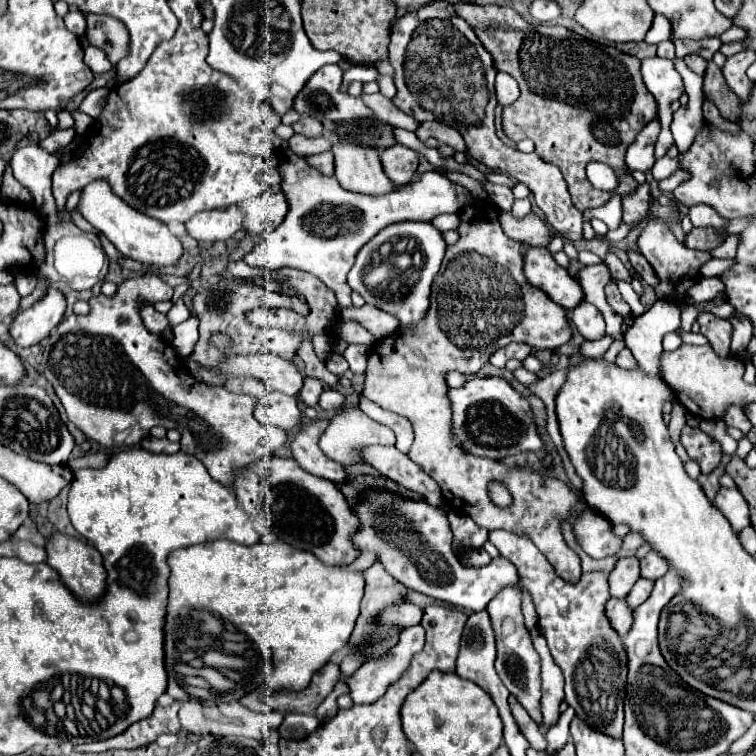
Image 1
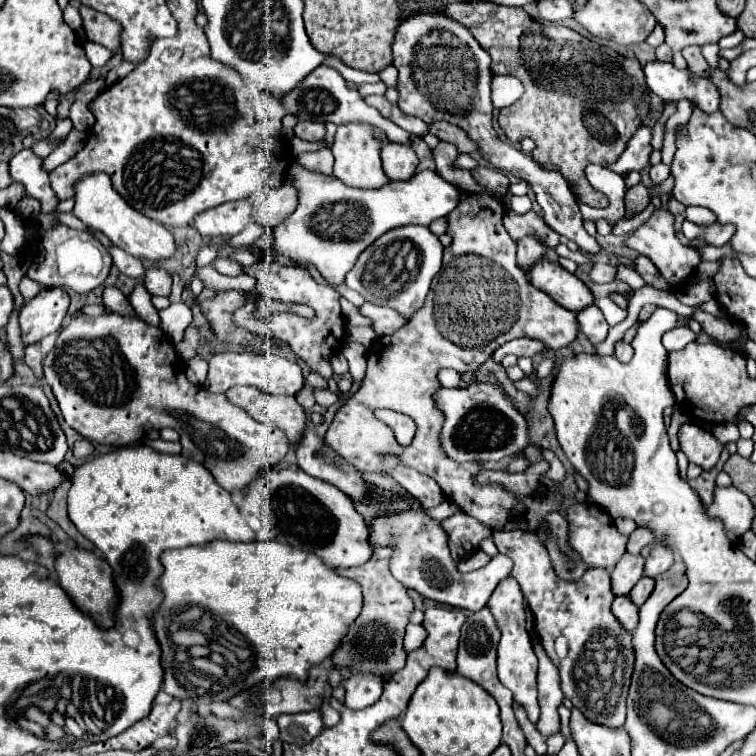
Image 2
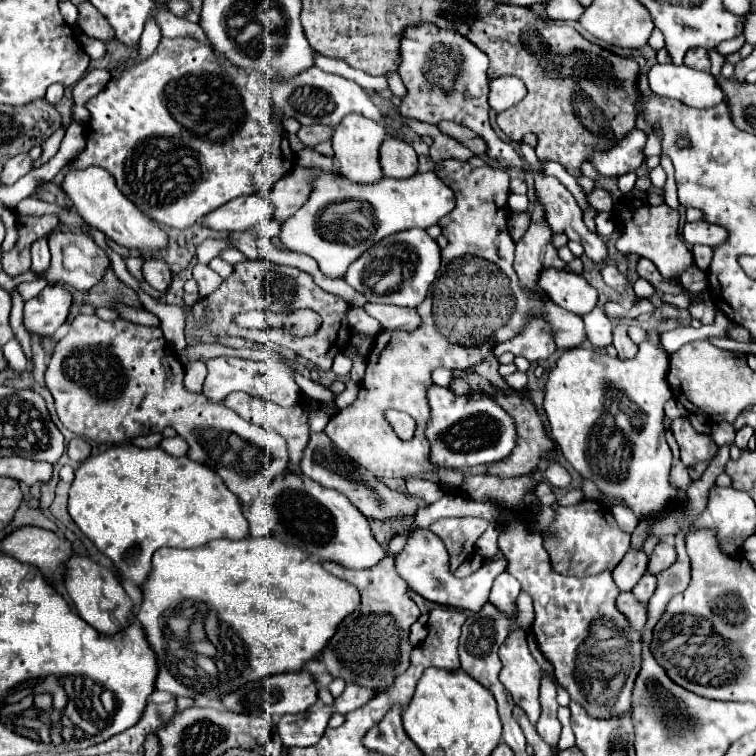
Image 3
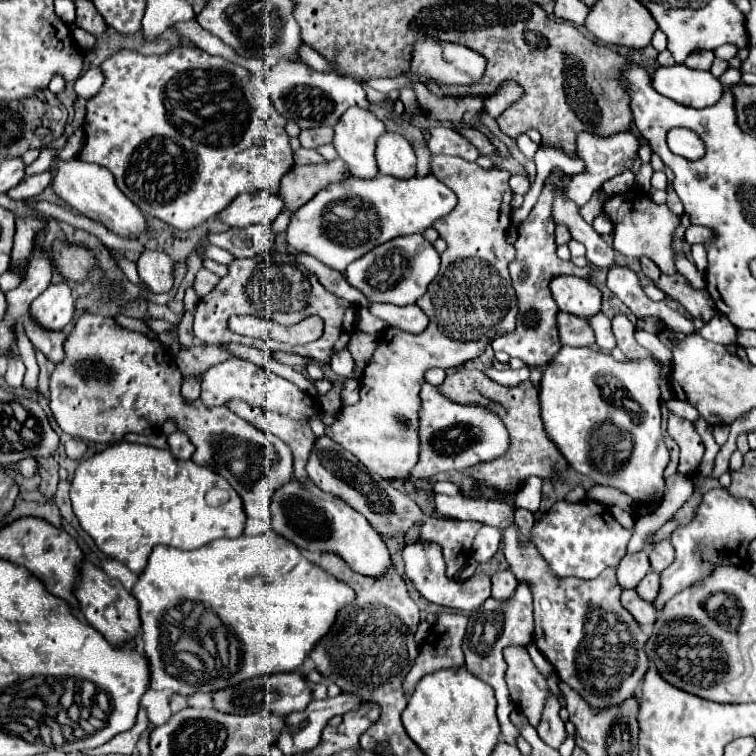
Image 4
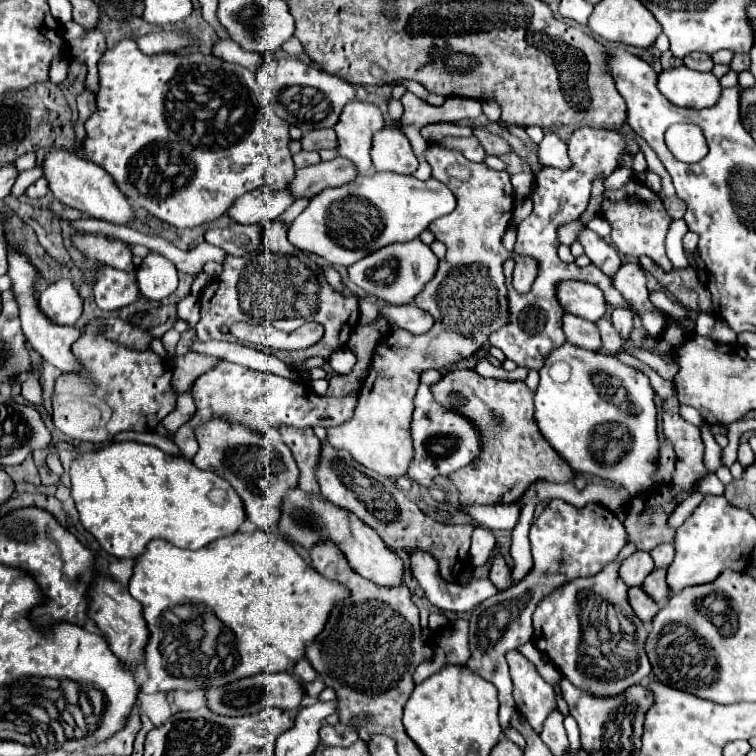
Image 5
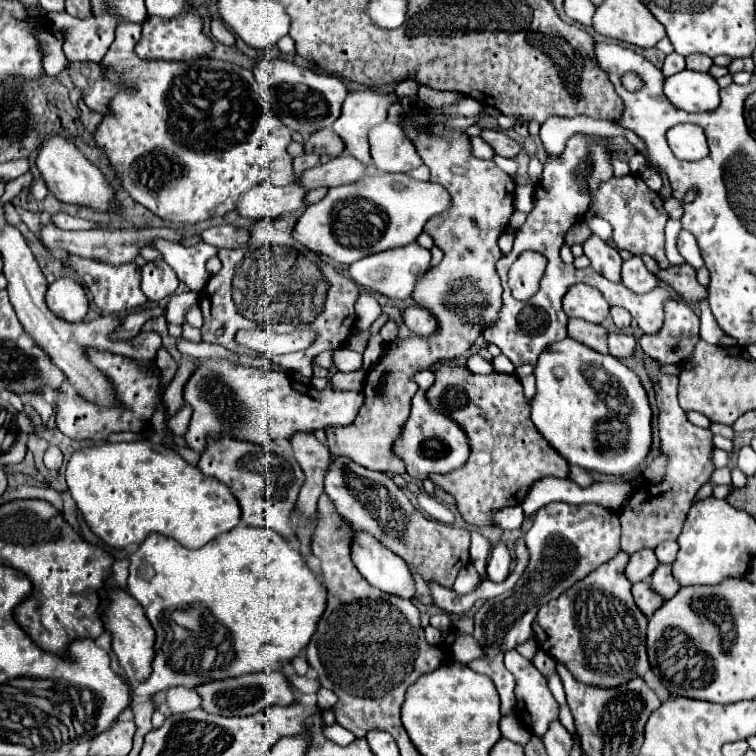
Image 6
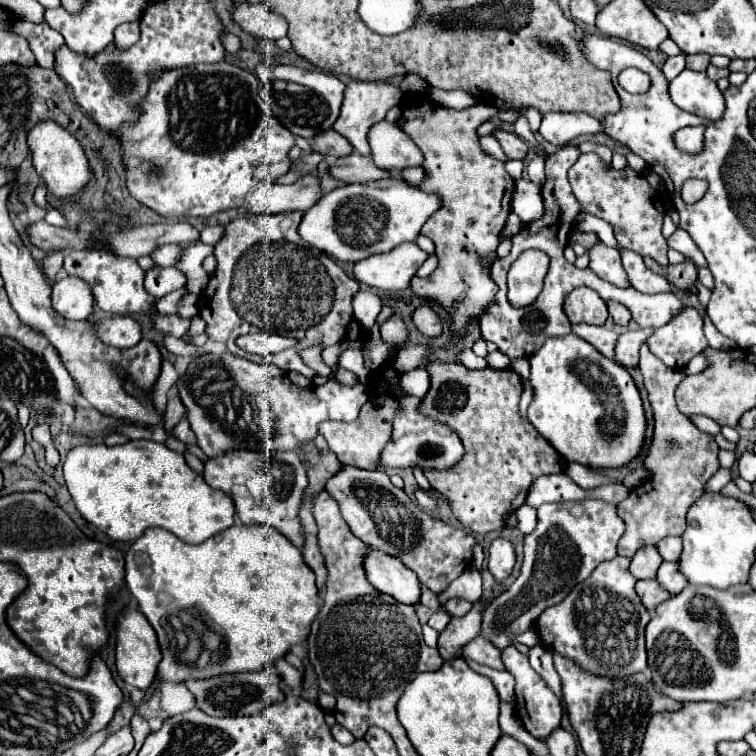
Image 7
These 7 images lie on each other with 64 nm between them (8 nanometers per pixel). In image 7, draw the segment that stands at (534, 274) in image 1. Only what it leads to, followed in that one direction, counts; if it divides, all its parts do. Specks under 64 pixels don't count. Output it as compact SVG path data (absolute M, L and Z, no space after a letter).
M574 288L564 302L564 312L570 322L586 322L594 326L602 326L608 318L608 306L598 296L596 290L590 288Z

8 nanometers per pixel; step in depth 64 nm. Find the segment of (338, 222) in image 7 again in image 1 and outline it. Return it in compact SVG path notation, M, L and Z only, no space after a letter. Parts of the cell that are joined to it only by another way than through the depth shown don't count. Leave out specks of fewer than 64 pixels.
M290 148L284 150L278 174L282 178L280 186L288 202L288 214L278 228L270 230L264 240L244 256L244 262L266 270L294 268L314 274L336 294L340 306L352 304L352 288L346 282L346 274L354 264L360 246L378 234L378 230L404 220L430 222L438 214L460 212L464 206L474 204L474 196L464 186L444 180L444 174L438 170L424 172L418 182L400 186L382 198L368 198L342 190L336 178L324 176L318 168L310 166L304 156L294 154Z

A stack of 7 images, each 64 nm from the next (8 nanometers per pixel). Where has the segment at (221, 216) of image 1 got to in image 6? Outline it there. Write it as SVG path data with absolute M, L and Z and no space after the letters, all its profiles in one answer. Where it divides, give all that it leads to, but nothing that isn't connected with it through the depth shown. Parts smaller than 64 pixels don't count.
M262 182L248 190L236 204L236 212L244 220L266 220L266 218L280 218L288 212L302 210L304 202L304 190L302 186L290 184L290 186L270 186L268 182Z

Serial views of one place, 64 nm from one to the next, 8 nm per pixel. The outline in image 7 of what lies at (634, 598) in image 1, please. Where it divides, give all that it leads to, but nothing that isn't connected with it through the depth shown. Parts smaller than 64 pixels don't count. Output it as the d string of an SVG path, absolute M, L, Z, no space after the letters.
M662 562L662 566L658 568L658 574L656 574L656 580L672 596L678 594L688 584L686 578L682 578L682 574L678 574L678 564L676 562Z

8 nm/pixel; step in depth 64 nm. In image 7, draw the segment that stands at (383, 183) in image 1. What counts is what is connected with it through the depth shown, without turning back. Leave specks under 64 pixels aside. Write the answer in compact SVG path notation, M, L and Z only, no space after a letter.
M350 82L346 86L342 112L340 112L338 120L334 122L334 130L338 134L342 134L352 144L354 152L370 158L370 146L368 146L368 140L366 140L366 134L368 134L370 126L384 120L386 112L392 106L400 106L400 104L402 104L402 92L394 86L390 86L388 82Z

